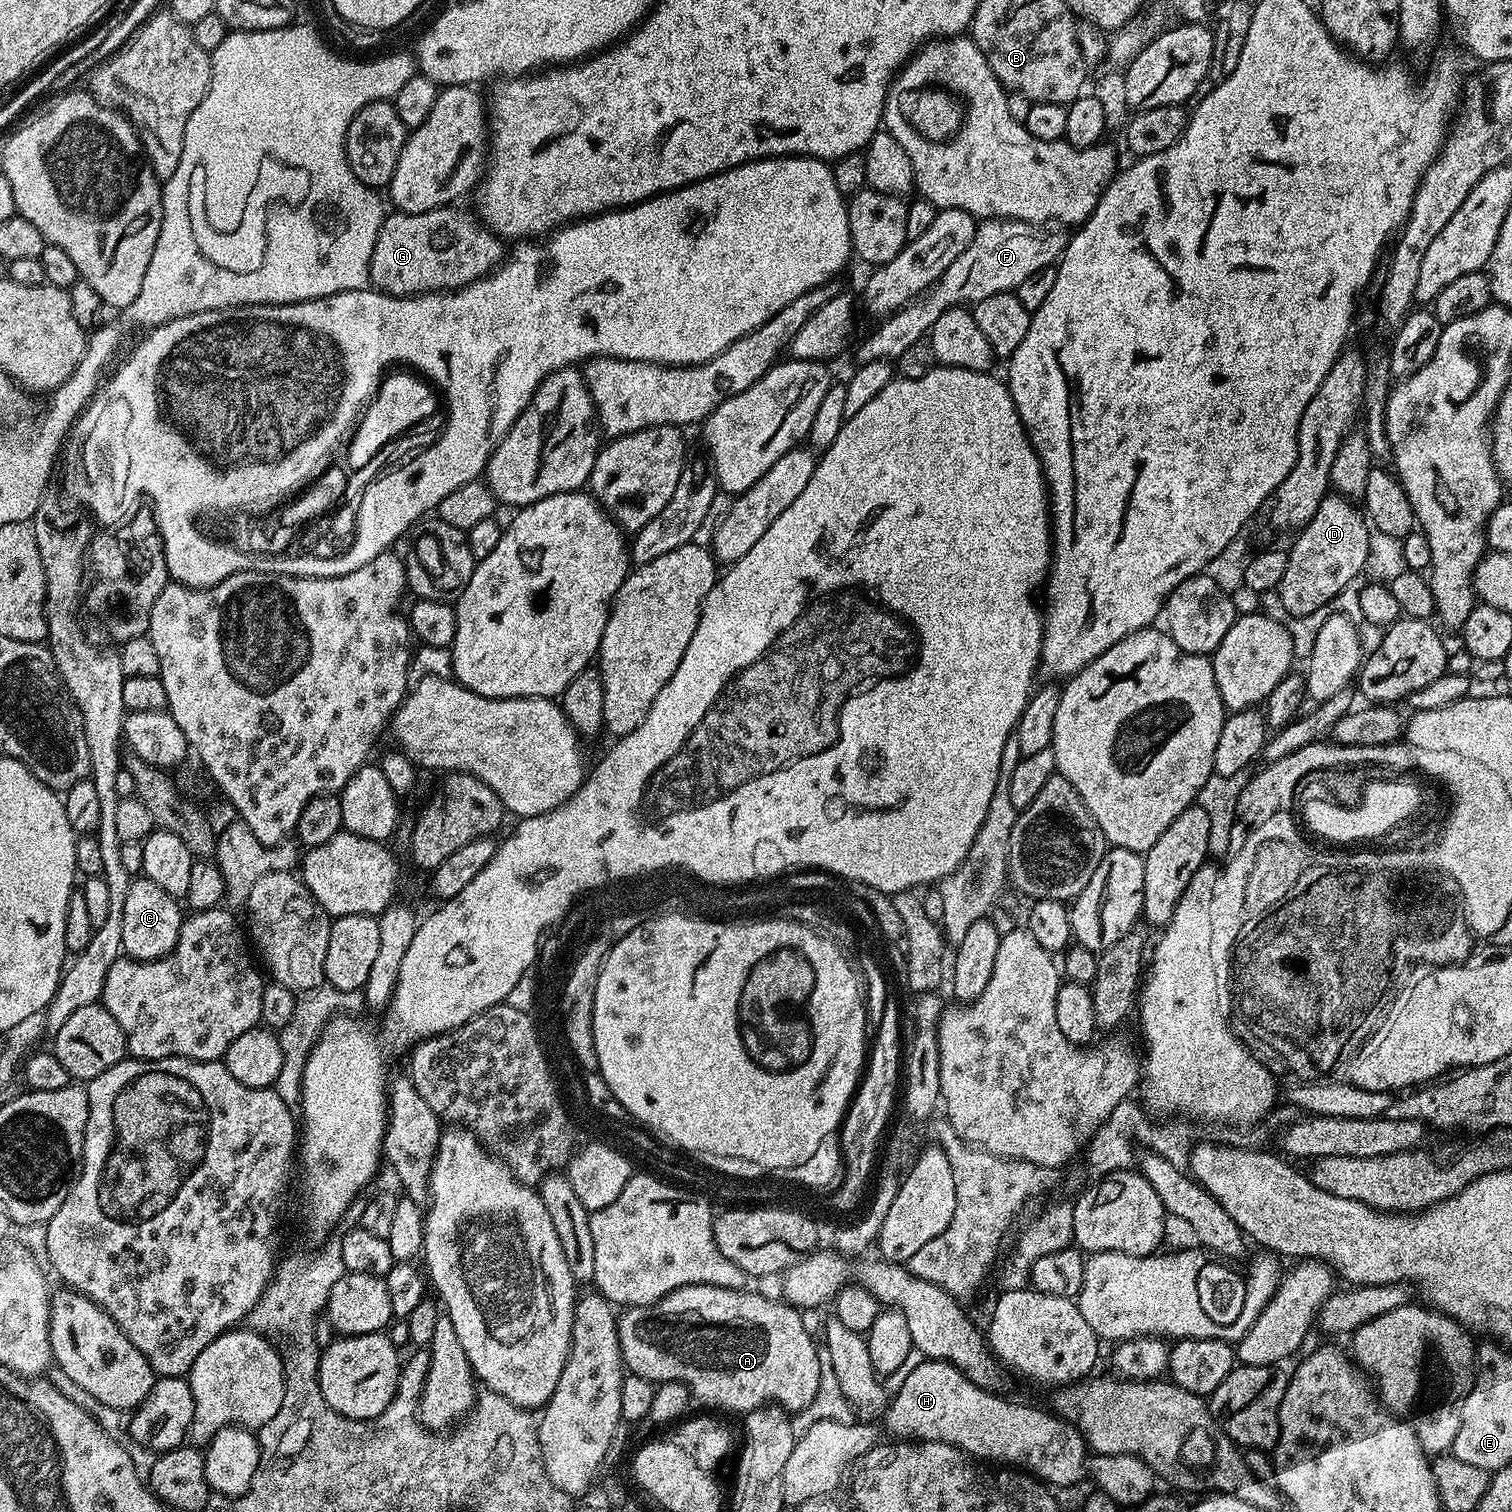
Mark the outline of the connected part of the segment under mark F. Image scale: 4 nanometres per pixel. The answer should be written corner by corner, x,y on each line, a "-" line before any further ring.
988,218
977,227
974,238
940,279
924,293
911,300
905,308
899,308
891,316
883,317
880,324
856,348
857,365
875,360
896,361
914,342
925,339
928,332
938,322
938,317
946,310
977,304
990,294
1002,294
1013,291
1030,274
1038,270
1051,268
1064,255
1066,236
1060,232
1039,232
1039,227
1029,226
1015,220

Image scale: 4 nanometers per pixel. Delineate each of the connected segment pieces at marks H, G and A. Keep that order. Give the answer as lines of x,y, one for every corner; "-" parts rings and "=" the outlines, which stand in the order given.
924,1358
921,1359
920,1364
914,1366
914,1370
911,1370
910,1374
907,1375
901,1388
896,1390
891,1399
889,1399
888,1407
882,1417
882,1423
888,1427
888,1432
892,1435
889,1437
903,1438
908,1442
925,1440
926,1442
942,1442
943,1444
949,1444
958,1450
962,1450
967,1456
975,1456
976,1459
981,1462
995,1462
997,1465
1011,1466
1016,1470
1027,1470
1045,1485
1053,1486
1052,1484
1057,1484
1055,1487
1060,1490
1067,1489
1069,1486
1079,1485
1076,1483
1089,1472
1089,1474
1096,1479
1095,1487
1099,1489
1099,1491
1105,1492
1117,1506
1124,1507
1125,1504
1125,1506
1128,1507
1128,1510
1135,1509
1138,1504
1145,1504
1145,1502
1157,1491
1156,1484
1158,1485
1158,1477
1152,1473
1152,1468
1150,1466
1146,1466
1146,1462
1142,1462
1142,1458
1138,1458
1137,1456
1090,1455
1090,1449
1088,1445
1084,1443
1084,1435
1082,1435
1070,1421
1063,1420
1061,1416
1057,1416
1055,1411
1047,1410
1048,1412
1043,1412
1042,1409
1035,1408
1032,1404
1019,1404
1016,1400
1007,1400
1004,1396
995,1396
996,1394
995,1391
979,1388
977,1384
970,1382
970,1378
966,1378
966,1374
962,1370
958,1370
953,1364
948,1363
947,1360
929,1360
=
460,206
435,208
422,214
389,211
382,222
382,230
378,230
374,254
370,256
371,287
390,296
455,292
499,268
506,259
505,241
471,211
463,212
456,207
=
687,1284
678,1290
661,1298
658,1302
638,1306
637,1308
625,1307
618,1316
618,1334
620,1335
620,1356
624,1360
625,1369
631,1375
641,1376
653,1382
665,1384
671,1380
677,1380
687,1384
693,1401
701,1400
704,1404
709,1404
709,1409
729,1408
732,1412
747,1414
753,1412
755,1408
765,1406
779,1406
789,1414
802,1412
815,1401
815,1396
819,1390
820,1370
818,1344
812,1341
812,1336
808,1333
808,1328
804,1325
804,1320
799,1311
793,1305
783,1299
771,1300
768,1296
759,1296
756,1292
748,1292
739,1288
723,1288
722,1286
710,1286
709,1284

